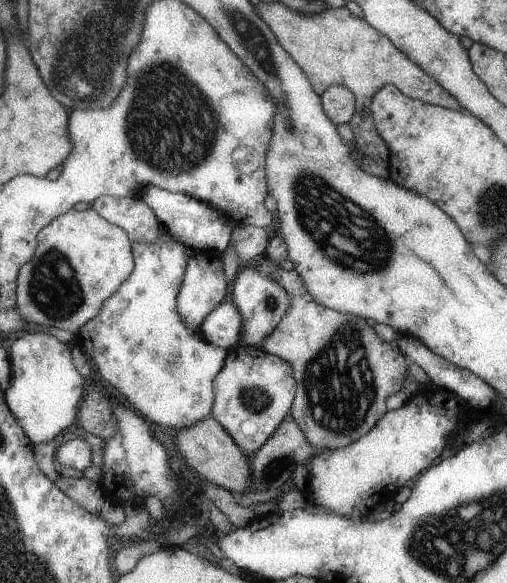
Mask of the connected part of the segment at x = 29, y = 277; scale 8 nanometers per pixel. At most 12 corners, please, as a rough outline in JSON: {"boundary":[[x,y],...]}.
{"boundary":[[58,215],[21,268],[27,325],[76,333],[129,278],[128,237]]}

